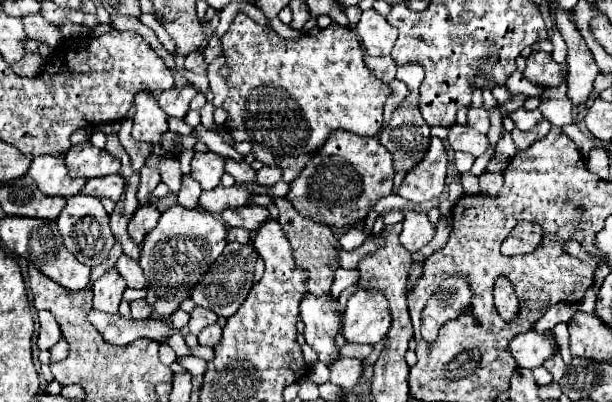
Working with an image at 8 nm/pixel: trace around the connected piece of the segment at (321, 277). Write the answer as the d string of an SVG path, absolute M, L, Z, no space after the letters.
M273 197L273 199L275 199L275 205L279 210L278 222L292 246L295 265L299 265L299 269L303 269L309 275L307 277L307 291L313 295L329 293L335 269L339 267L339 253L343 249L341 243L335 239L333 231L327 225L321 225L321 223L301 217L287 199L281 199L281 197Z

